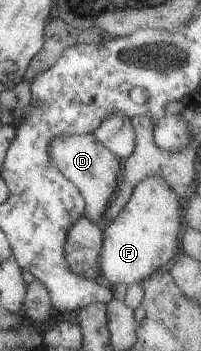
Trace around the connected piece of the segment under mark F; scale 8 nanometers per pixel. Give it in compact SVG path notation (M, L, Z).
M158 176L140 180L126 204L102 234L98 258L101 281L110 287L120 283L129 285L139 283L159 270L167 269L180 252L179 235L185 227L182 221L182 201Z

